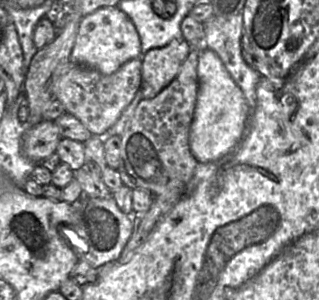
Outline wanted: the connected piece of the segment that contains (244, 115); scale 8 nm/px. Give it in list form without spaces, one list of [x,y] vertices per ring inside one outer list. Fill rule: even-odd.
[[[205,48],[198,52],[197,76],[198,91],[189,128],[189,147],[198,162],[211,163],[228,154],[239,143],[249,119],[249,106],[243,92],[213,50]]]

